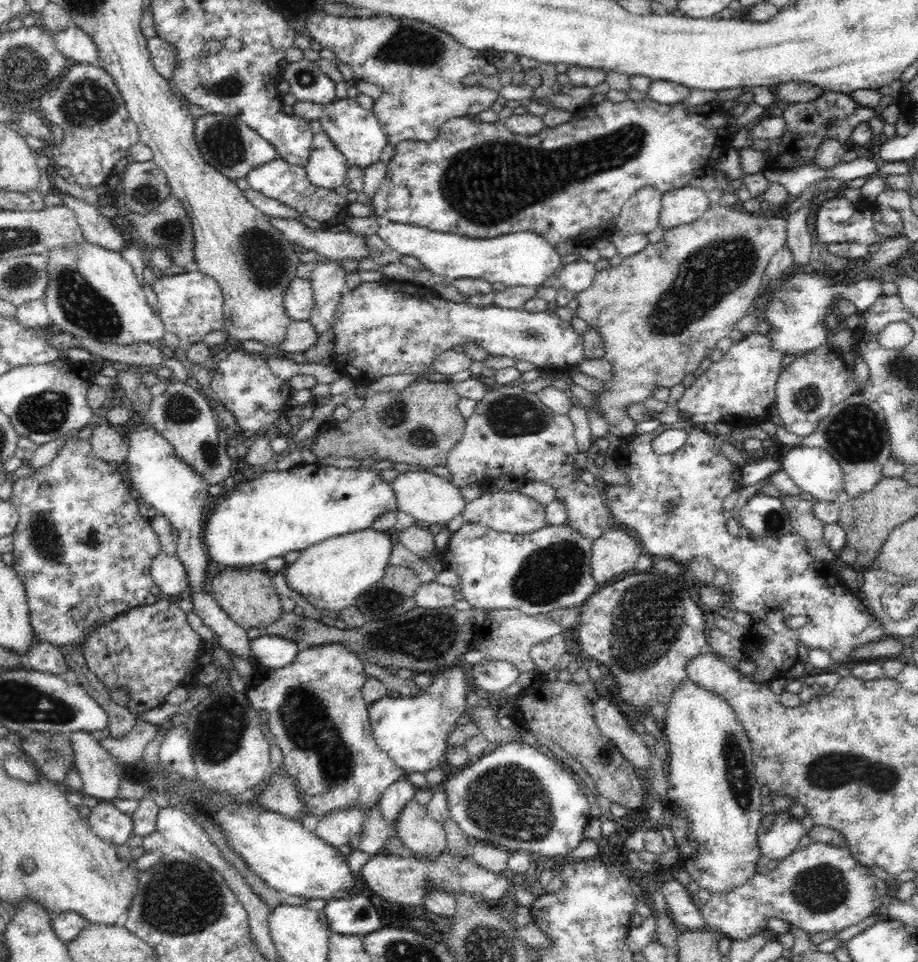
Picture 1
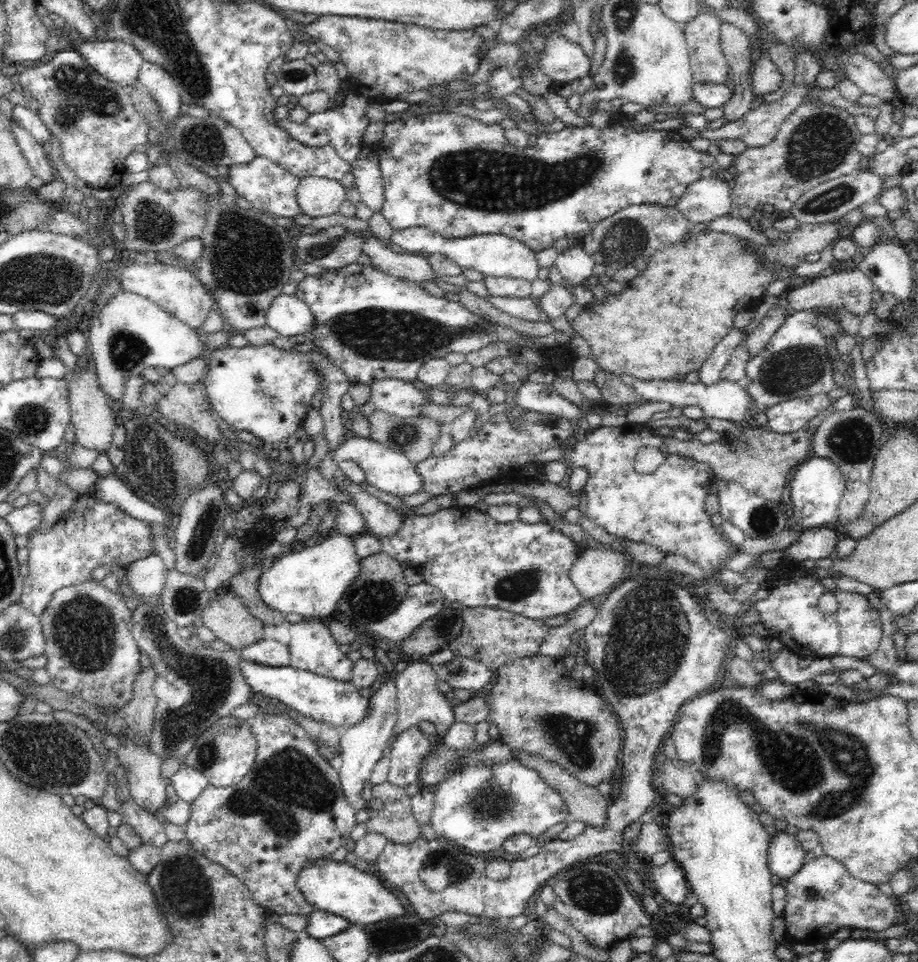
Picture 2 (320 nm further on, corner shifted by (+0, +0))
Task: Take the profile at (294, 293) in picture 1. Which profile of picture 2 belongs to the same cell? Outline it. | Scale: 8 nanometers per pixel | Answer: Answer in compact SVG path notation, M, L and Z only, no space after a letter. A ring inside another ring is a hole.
M280 293L268 307L266 316L266 326L275 330L280 337L296 336L304 333L309 333L312 330L313 314L310 307L301 300L298 300L294 295L286 295Z

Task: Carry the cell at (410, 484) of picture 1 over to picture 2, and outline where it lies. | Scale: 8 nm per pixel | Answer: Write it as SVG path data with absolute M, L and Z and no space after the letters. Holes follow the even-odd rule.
M354 435L345 440L336 450L330 450L327 455L336 463L342 460L353 460L364 470L365 483L376 487L379 491L399 496L400 498L422 492L422 479L416 473L415 464L401 452L396 452L386 445L372 439Z

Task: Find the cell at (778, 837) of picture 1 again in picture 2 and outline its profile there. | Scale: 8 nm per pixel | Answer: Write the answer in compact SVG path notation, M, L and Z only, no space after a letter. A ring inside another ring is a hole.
M776 833L769 843L768 869L774 876L788 881L805 866L806 853L794 834Z

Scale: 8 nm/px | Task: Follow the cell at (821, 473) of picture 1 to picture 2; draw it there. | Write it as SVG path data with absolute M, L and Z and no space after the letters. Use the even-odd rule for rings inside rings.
M810 457L795 469L790 482L793 517L798 527L806 529L829 526L835 521L837 510L847 490L846 480L836 463L820 457Z

